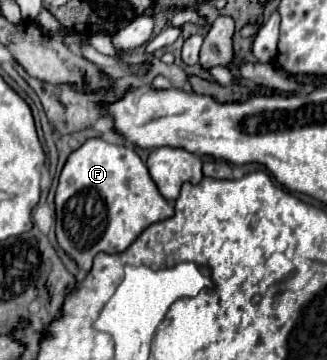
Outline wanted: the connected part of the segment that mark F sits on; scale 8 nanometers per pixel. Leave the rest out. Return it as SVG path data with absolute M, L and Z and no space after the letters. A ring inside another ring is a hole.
M103 138L87 140L67 158L59 178L55 206L57 242L85 272L91 270L93 258L99 252L123 252L147 226L175 214L173 204L159 194L137 152L127 146L109 144Z

